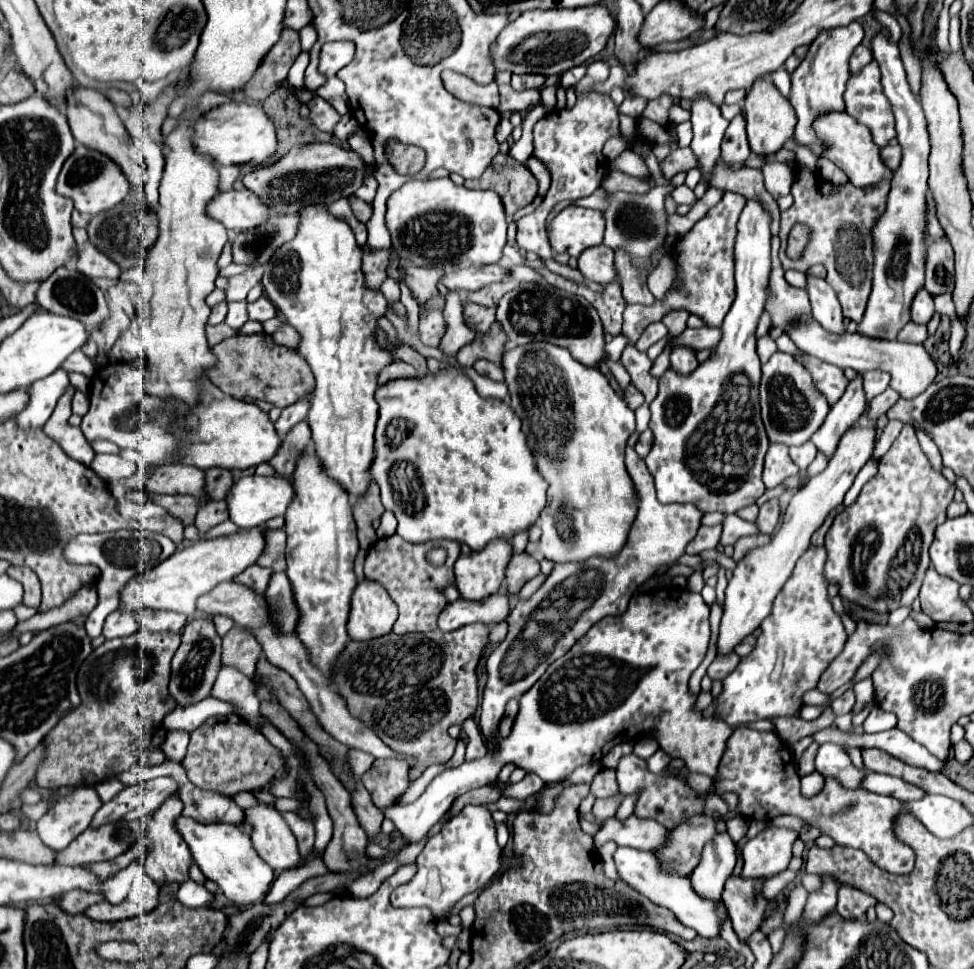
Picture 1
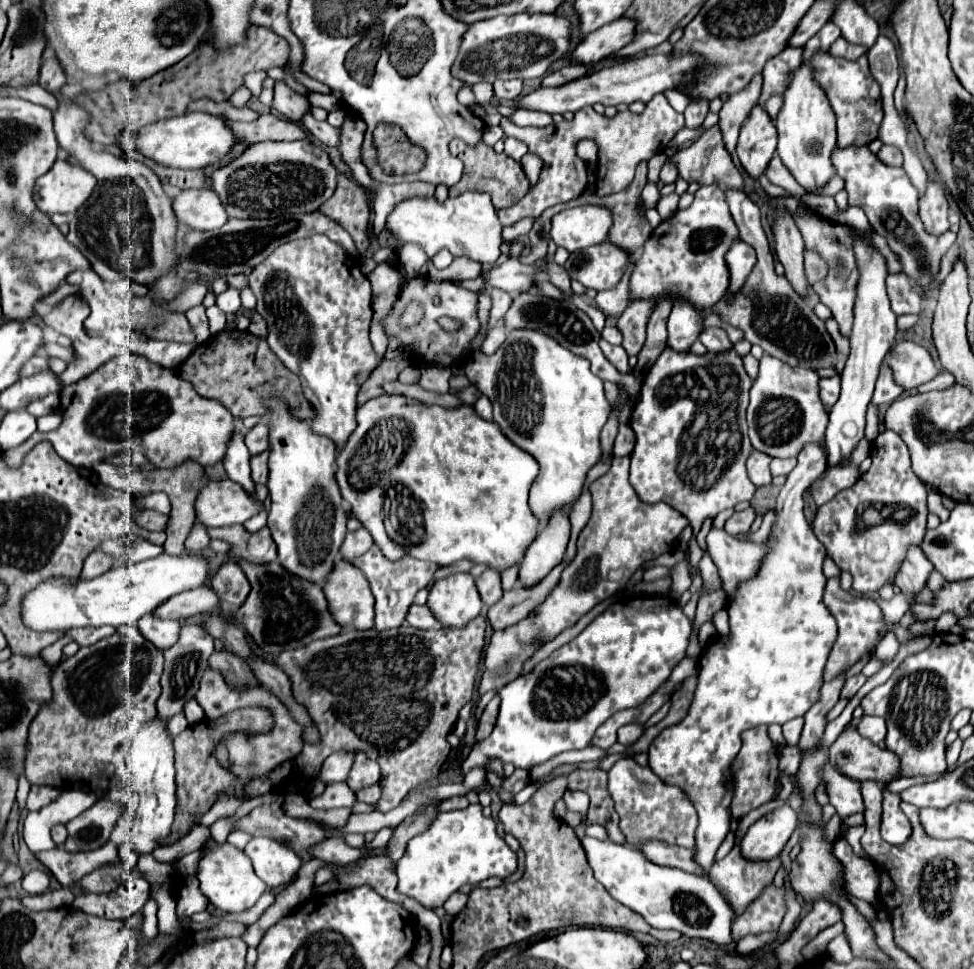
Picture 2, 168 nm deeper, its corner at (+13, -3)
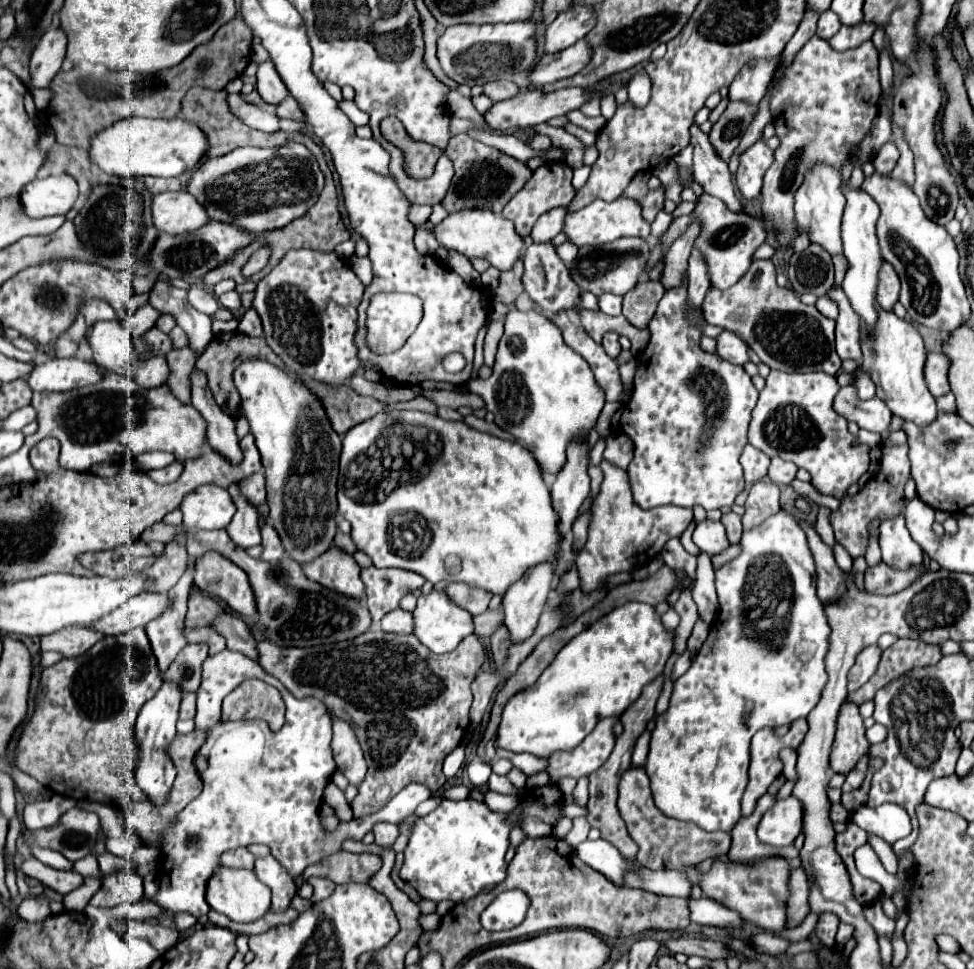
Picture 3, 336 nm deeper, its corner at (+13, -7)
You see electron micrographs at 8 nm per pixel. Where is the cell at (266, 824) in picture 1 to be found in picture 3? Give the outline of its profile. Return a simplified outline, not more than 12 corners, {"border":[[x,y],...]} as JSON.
{"border":[[273,855],[255,861],[271,897],[271,913],[289,909],[297,887]]}

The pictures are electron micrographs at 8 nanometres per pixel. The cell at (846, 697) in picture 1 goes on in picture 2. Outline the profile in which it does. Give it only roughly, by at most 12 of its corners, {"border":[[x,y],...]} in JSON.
{"border":[[865,675],[845,681],[839,699],[851,699],[861,689]]}

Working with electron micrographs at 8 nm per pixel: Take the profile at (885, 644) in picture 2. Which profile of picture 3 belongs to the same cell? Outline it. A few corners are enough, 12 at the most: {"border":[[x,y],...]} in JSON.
{"border":[[901,515],[885,519],[879,543],[897,569],[923,561]]}

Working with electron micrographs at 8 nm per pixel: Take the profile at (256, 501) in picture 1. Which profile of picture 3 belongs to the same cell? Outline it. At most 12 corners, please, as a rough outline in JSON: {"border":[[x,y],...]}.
{"border":[[201,485],[179,509],[189,531],[225,529],[235,515],[229,491]]}

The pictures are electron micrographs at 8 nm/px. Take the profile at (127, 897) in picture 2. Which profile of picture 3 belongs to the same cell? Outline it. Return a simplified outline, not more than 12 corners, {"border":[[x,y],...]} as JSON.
{"border":[[131,871],[103,875],[91,905],[137,903],[143,879]]}

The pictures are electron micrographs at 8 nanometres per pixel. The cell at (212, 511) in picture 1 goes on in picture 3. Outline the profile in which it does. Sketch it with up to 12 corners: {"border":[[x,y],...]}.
{"border":[[193,565],[169,591],[173,609],[145,625],[159,673],[181,647]]}

